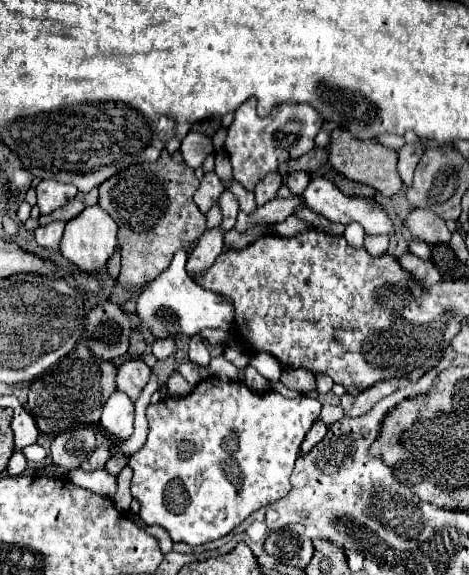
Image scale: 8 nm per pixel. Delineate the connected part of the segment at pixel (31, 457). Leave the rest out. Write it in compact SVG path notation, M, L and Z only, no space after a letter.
M31 444L21 450L29 462L41 462L45 458L45 450L39 444Z

